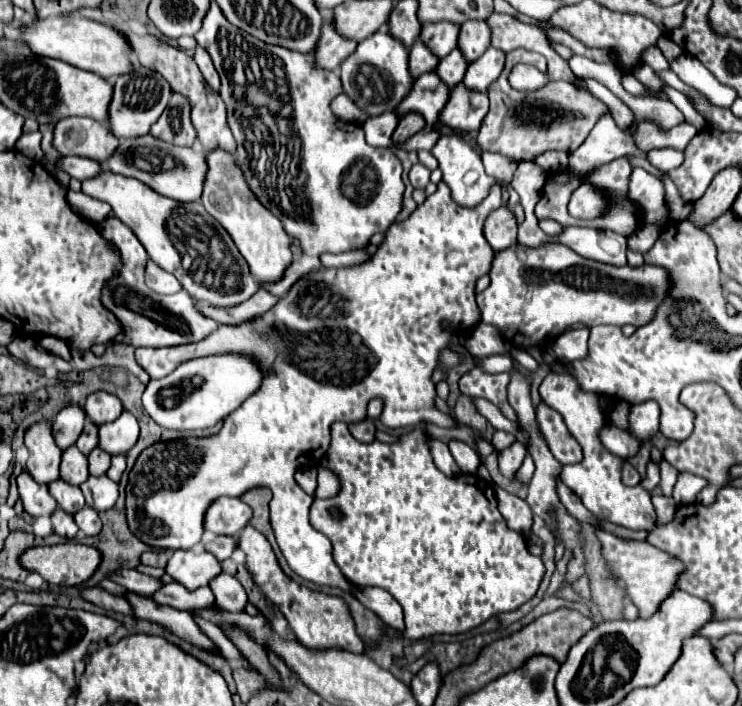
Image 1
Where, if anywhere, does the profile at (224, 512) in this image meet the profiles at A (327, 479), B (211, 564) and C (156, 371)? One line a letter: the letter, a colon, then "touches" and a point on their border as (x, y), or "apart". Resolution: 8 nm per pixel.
A: apart
B: apart
C: touches (213, 502)

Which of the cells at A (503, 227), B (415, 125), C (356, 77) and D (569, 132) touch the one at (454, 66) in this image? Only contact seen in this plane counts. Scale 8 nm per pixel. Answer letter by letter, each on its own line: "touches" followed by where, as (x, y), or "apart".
A: apart
B: apart
C: apart
D: apart

